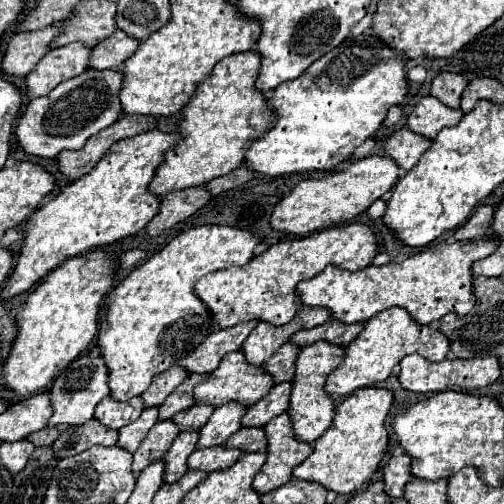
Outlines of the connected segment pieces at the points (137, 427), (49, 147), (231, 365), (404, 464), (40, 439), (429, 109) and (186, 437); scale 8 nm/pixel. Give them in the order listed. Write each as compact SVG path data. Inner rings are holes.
M148 407L140 419L136 419L134 423L126 425L120 429L120 439L118 439L118 445L120 447L126 447L130 453L134 453L140 443L146 439L148 431L152 429L152 425L158 421L158 407Z
M88 69L78 77L62 81L48 95L32 99L16 127L20 145L26 153L38 157L56 157L64 149L82 149L92 135L110 127L122 115L122 83L122 71Z
M234 351L234 353L226 355L226 359L222 359L218 369L214 373L210 373L210 379L206 383L200 383L194 389L194 397L196 397L196 403L210 403L214 407L220 407L228 401L240 401L242 405L254 405L272 387L274 387L274 377L264 367L250 365L242 351Z
M402 453L390 459L388 467L384 467L384 483L386 483L386 493L390 497L402 497L406 483L412 479L412 457Z
M68 425L44 427L44 429L36 431L36 433L32 433L32 435L28 437L28 441L34 441L34 445L36 445L36 447L38 447L38 445L52 445L52 443L58 439L58 435L60 435L62 431L66 431L66 429L68 429Z
M426 95L410 113L408 129L428 139L434 139L434 135L438 135L444 127L456 125L462 117L464 117L462 109L446 107L440 99Z
M188 429L178 435L178 439L172 443L170 451L166 453L166 471L164 471L164 481L174 483L178 481L186 471L188 471L188 457L196 449L200 439L198 429Z

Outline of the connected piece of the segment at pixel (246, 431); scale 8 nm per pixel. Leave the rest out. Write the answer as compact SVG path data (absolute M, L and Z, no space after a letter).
M242 427L226 441L226 447L238 447L248 453L266 451L266 445L266 431L262 427Z

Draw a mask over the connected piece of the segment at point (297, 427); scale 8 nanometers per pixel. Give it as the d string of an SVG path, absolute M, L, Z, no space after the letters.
M330 341L312 343L300 351L298 361L296 361L296 377L292 381L294 391L290 395L290 409L288 409L288 415L290 415L292 425L294 425L294 433L300 441L314 443L326 429L332 427L336 405L334 405L334 399L330 395L326 395L324 385L326 385L326 377L336 367L340 367L344 359L346 359L346 349L338 347Z

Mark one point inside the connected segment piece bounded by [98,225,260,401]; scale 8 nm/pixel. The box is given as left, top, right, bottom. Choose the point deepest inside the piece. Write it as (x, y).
(154, 319)

